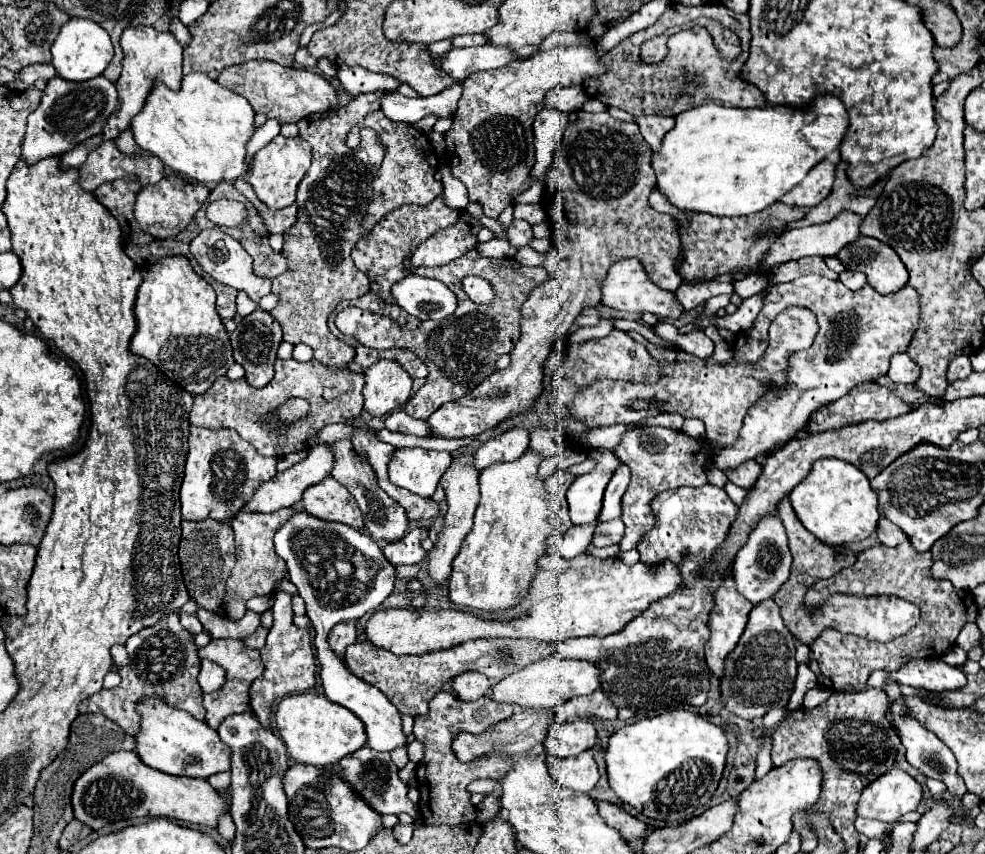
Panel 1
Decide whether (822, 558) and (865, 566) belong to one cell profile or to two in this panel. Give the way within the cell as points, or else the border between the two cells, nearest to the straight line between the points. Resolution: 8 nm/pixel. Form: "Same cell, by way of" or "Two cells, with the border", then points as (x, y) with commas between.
Two cells, with the border (827, 579), (832, 578), (833, 576), (835, 576), (835, 574), (841, 572), (841, 570), (854, 566), (855, 562), (857, 561), (856, 554)

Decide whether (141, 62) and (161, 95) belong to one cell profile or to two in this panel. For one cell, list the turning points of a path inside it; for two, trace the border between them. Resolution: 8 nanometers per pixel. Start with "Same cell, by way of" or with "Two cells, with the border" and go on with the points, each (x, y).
Two cells, with the border (130, 129), (131, 120), (143, 109), (154, 81), (157, 79), (164, 82), (165, 86), (169, 88), (179, 89), (184, 75)

